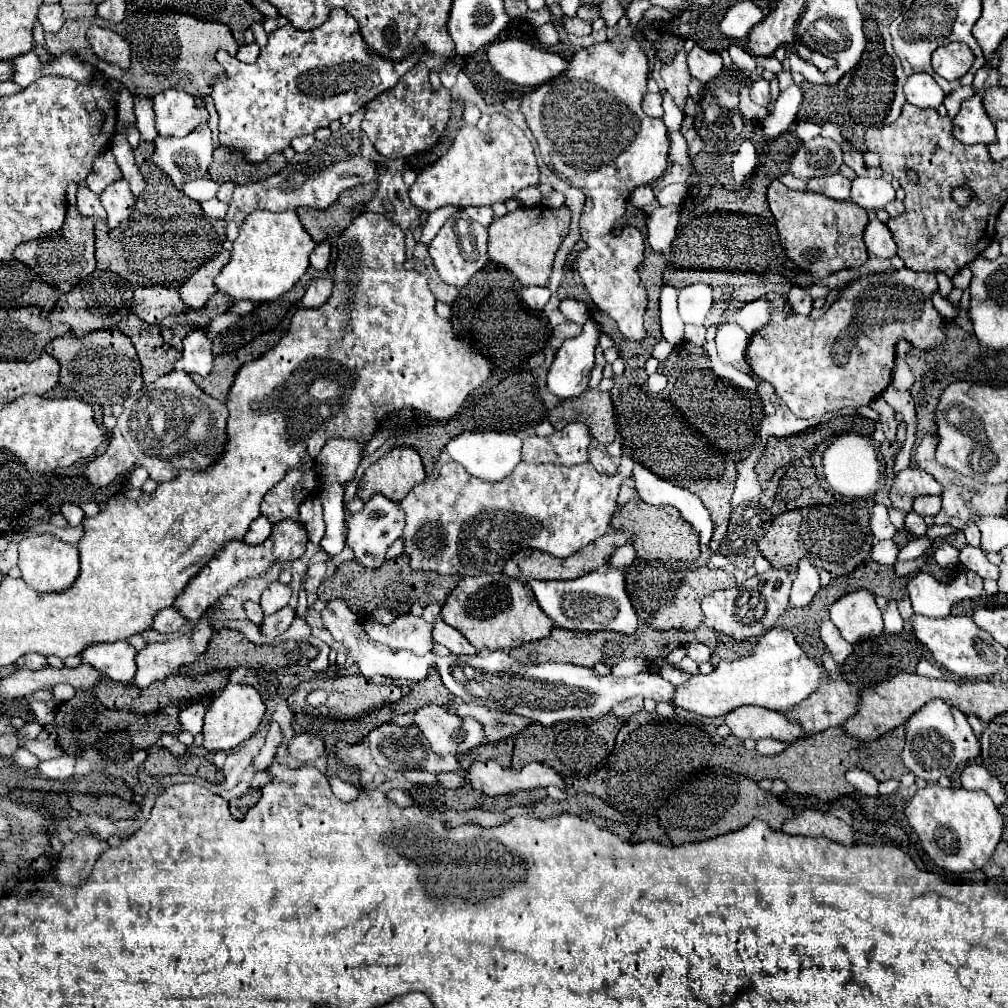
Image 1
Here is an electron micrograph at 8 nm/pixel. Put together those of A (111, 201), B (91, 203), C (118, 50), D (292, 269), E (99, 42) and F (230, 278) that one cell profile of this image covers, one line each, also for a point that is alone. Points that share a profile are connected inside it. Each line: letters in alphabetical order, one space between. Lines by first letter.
A
B
C E
D F

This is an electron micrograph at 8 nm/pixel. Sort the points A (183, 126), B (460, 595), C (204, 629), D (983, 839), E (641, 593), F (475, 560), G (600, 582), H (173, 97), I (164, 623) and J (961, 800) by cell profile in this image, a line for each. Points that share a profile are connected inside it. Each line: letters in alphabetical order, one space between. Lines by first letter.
A H
B
C
D J
E
F
G
I

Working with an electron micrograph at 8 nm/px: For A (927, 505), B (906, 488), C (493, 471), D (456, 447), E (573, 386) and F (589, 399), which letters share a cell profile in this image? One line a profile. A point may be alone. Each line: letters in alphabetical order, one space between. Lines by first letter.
A
B
C D
E
F

